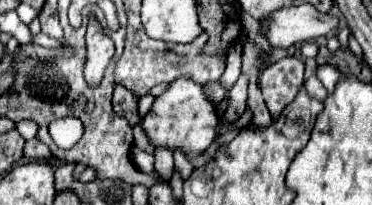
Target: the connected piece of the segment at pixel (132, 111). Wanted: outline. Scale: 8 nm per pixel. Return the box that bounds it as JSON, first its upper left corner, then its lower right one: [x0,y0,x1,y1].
[112,86,140,126]

